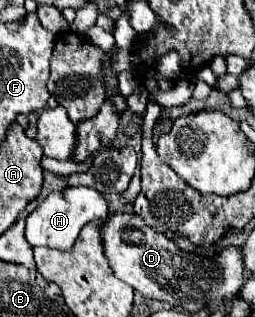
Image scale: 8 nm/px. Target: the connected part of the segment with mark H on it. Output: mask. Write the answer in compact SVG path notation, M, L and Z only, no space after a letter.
M77 186L77 188L63 188L59 192L51 192L29 216L27 216L27 226L25 226L25 238L29 246L45 246L45 248L57 248L57 250L71 250L81 226L99 220L107 216L107 202L105 198L91 188Z

